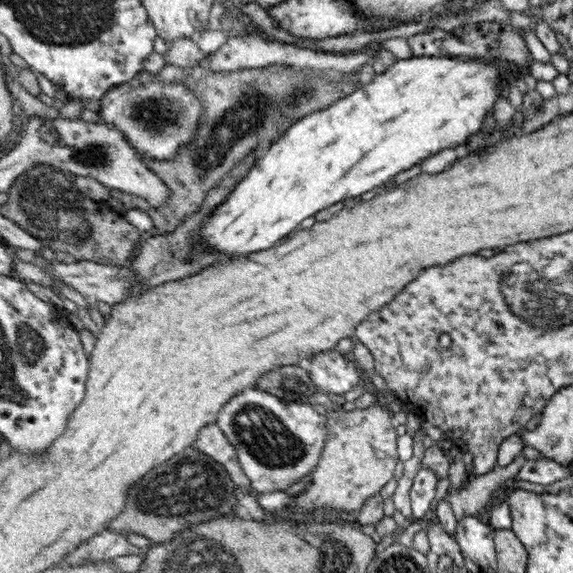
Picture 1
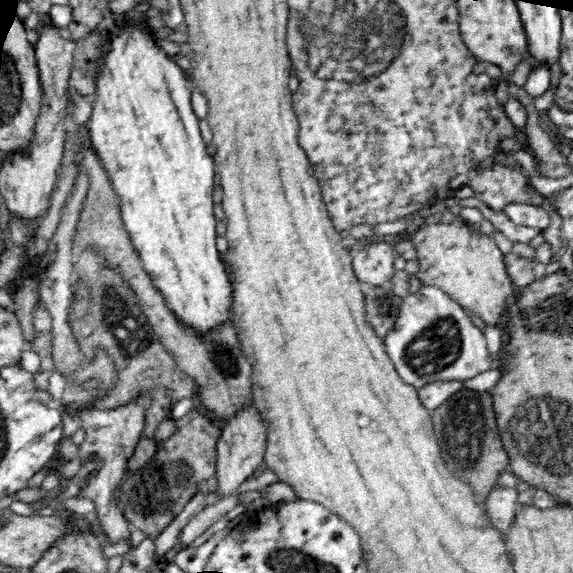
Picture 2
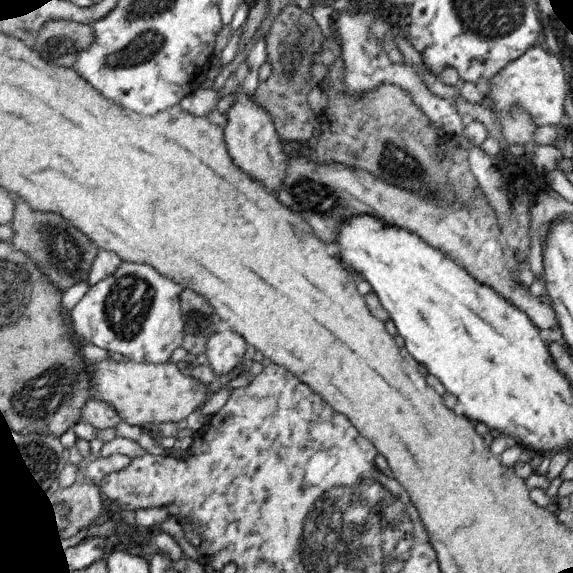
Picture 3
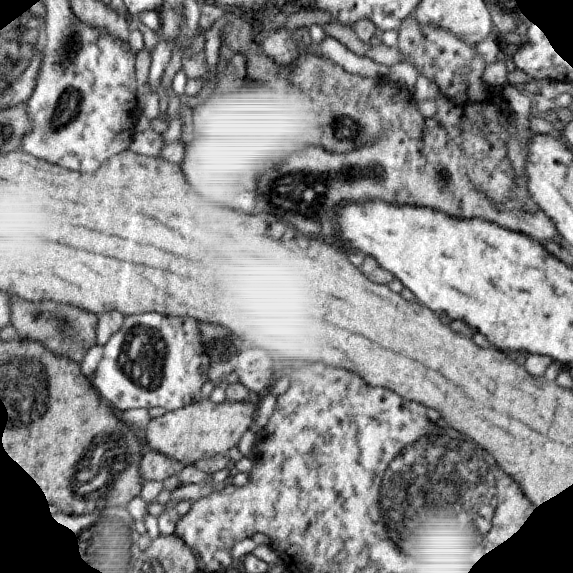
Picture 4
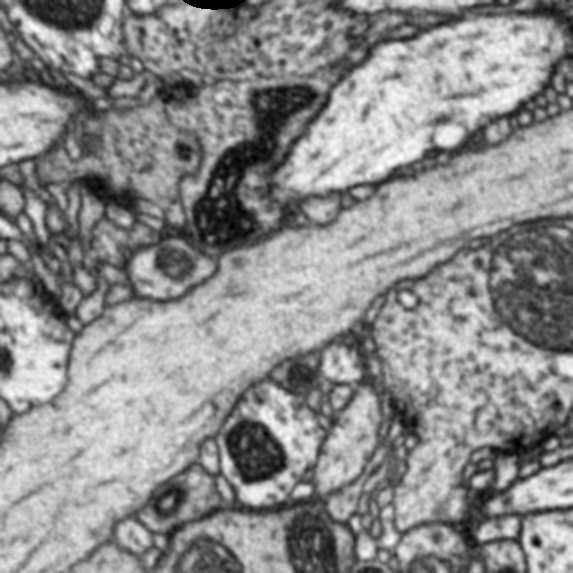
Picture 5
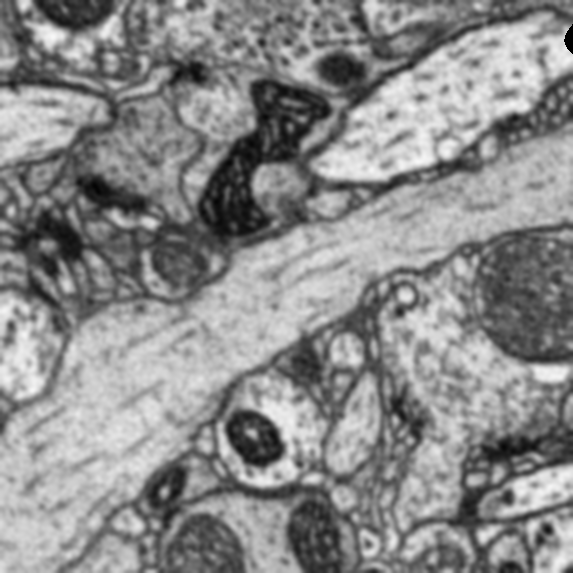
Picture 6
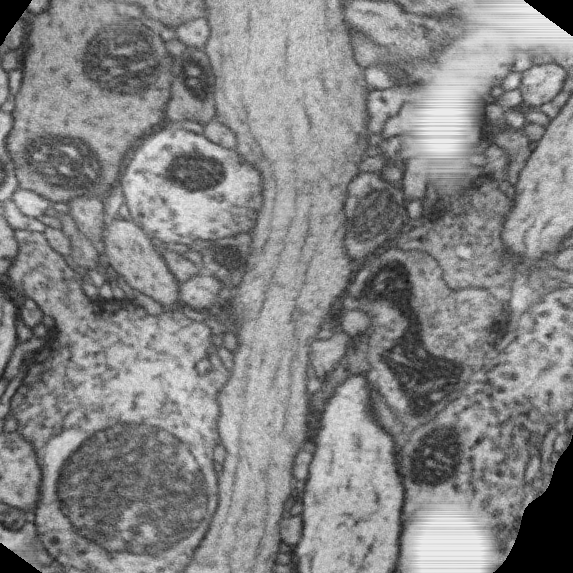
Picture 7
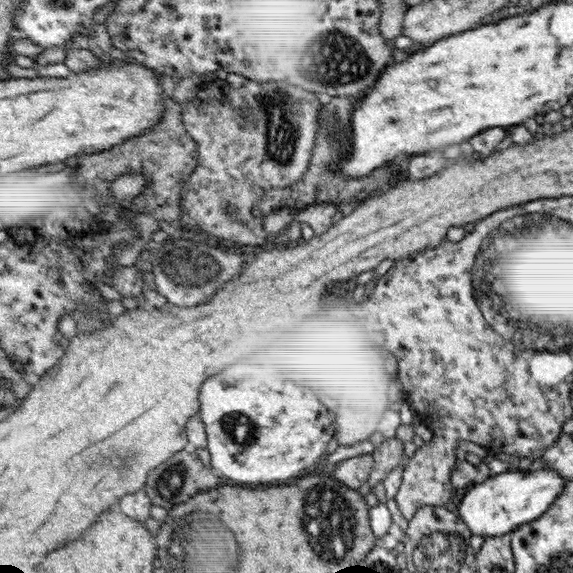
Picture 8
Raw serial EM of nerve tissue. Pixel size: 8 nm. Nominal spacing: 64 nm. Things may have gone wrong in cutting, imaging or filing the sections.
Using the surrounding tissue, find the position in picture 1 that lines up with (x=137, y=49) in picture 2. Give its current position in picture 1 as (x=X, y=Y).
(x=495, y=84)

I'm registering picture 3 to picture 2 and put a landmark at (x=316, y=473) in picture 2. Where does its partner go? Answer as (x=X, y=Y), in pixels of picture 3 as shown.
(x=169, y=140)

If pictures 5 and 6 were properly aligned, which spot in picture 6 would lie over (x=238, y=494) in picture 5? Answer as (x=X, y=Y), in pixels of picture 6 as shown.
(x=237, y=479)

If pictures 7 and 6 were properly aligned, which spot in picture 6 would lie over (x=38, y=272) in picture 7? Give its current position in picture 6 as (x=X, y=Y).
(x=429, y=493)

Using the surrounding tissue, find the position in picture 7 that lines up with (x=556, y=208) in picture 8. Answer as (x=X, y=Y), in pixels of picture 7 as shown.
(x=187, y=546)

